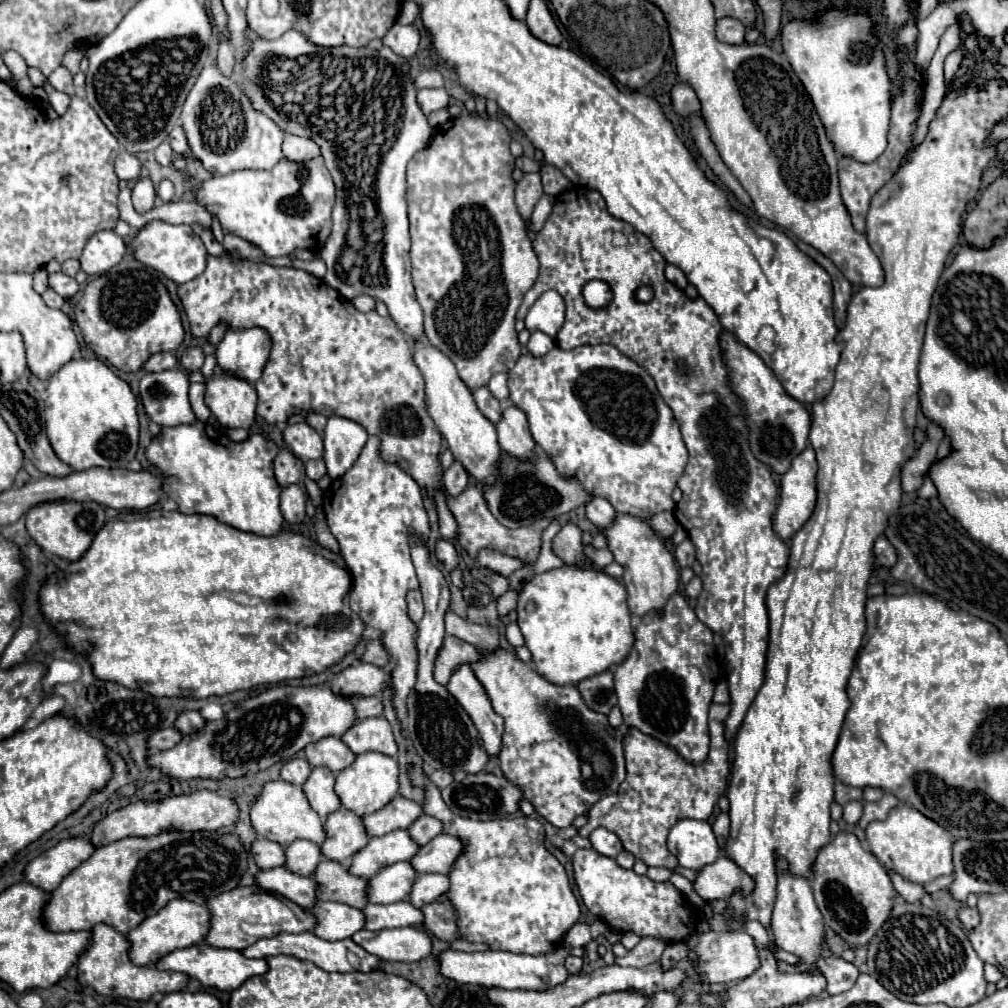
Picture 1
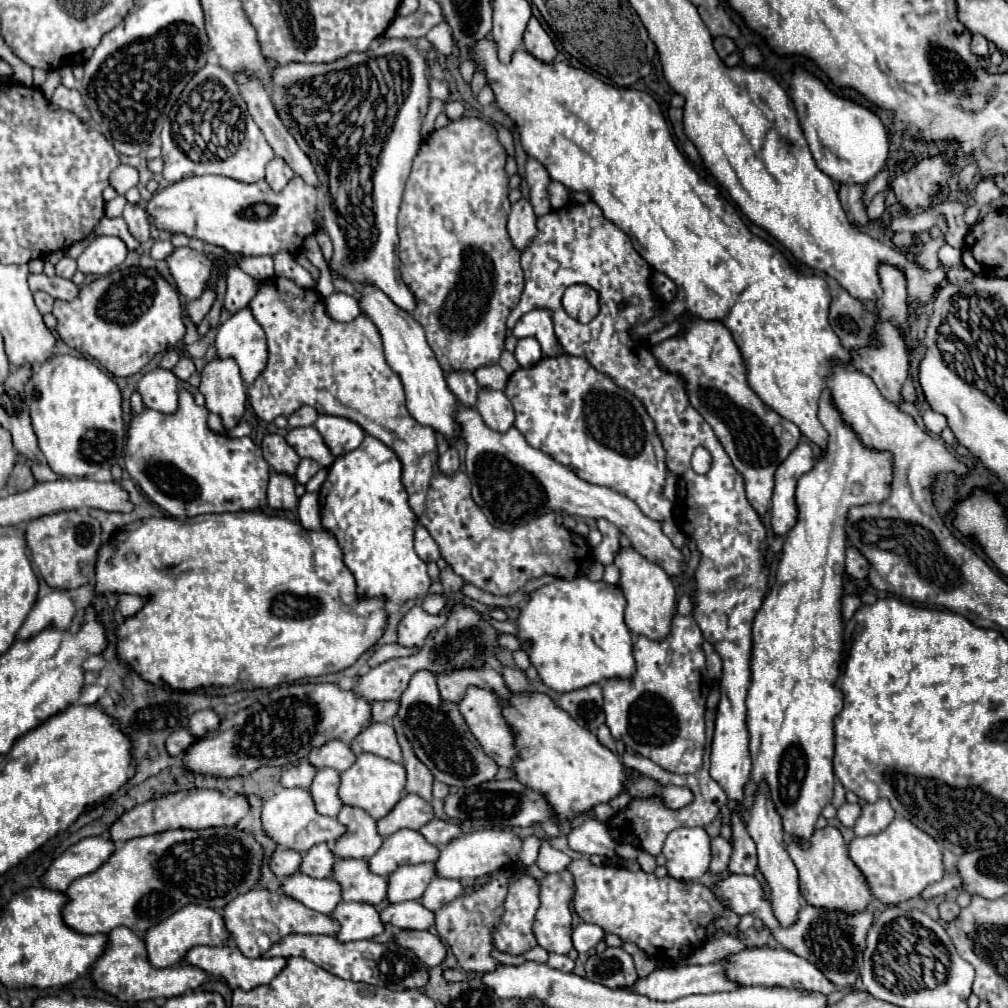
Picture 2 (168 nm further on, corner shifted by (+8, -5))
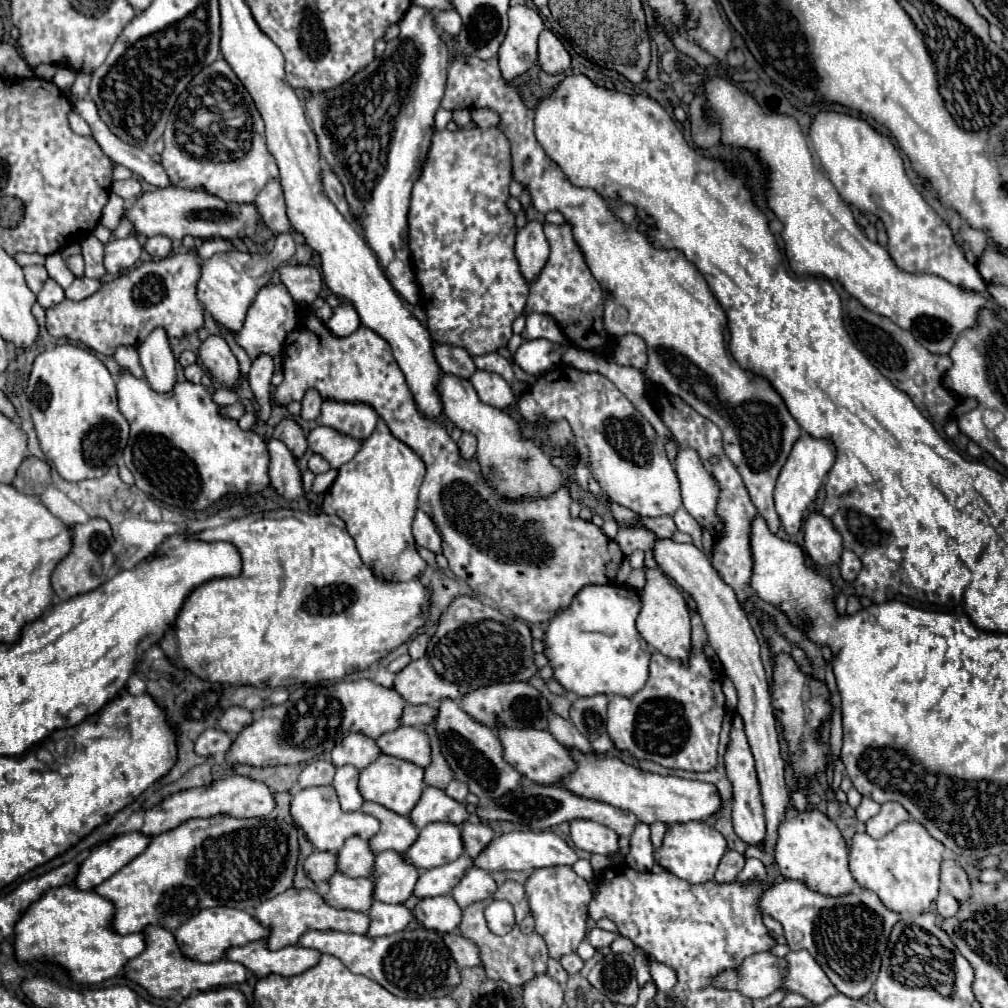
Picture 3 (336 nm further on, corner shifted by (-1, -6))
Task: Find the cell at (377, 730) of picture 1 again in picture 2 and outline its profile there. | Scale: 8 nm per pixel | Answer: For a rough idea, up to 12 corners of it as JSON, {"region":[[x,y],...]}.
{"region":[[372,723],[352,741],[356,755],[396,763],[402,749],[390,723]]}

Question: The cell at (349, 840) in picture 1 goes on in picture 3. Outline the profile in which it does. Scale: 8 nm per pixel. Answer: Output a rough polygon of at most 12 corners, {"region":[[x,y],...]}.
{"region":[[375,802],[361,812],[381,822],[369,840],[373,854],[405,852],[415,842],[417,828]]}

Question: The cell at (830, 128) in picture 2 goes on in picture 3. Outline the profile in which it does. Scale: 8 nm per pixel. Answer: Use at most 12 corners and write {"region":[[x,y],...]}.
{"region":[[819,110],[809,138],[841,198],[877,214],[899,268],[987,282],[909,182],[889,136]]}

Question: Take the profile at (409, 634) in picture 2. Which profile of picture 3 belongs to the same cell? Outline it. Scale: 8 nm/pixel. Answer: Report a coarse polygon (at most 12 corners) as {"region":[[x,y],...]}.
{"region":[[427,632],[417,634],[409,644],[413,660],[425,654],[431,636]]}

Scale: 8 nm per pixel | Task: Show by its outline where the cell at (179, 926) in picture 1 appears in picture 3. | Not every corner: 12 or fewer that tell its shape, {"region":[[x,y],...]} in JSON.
{"region":[[201,910],[175,930],[183,956],[217,962],[269,936],[245,910]]}

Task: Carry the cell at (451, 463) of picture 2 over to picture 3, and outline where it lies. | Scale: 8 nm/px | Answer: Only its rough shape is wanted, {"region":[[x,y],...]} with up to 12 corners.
{"region":[[463,432],[457,446],[461,458],[471,460],[475,456],[477,444],[475,436]]}

